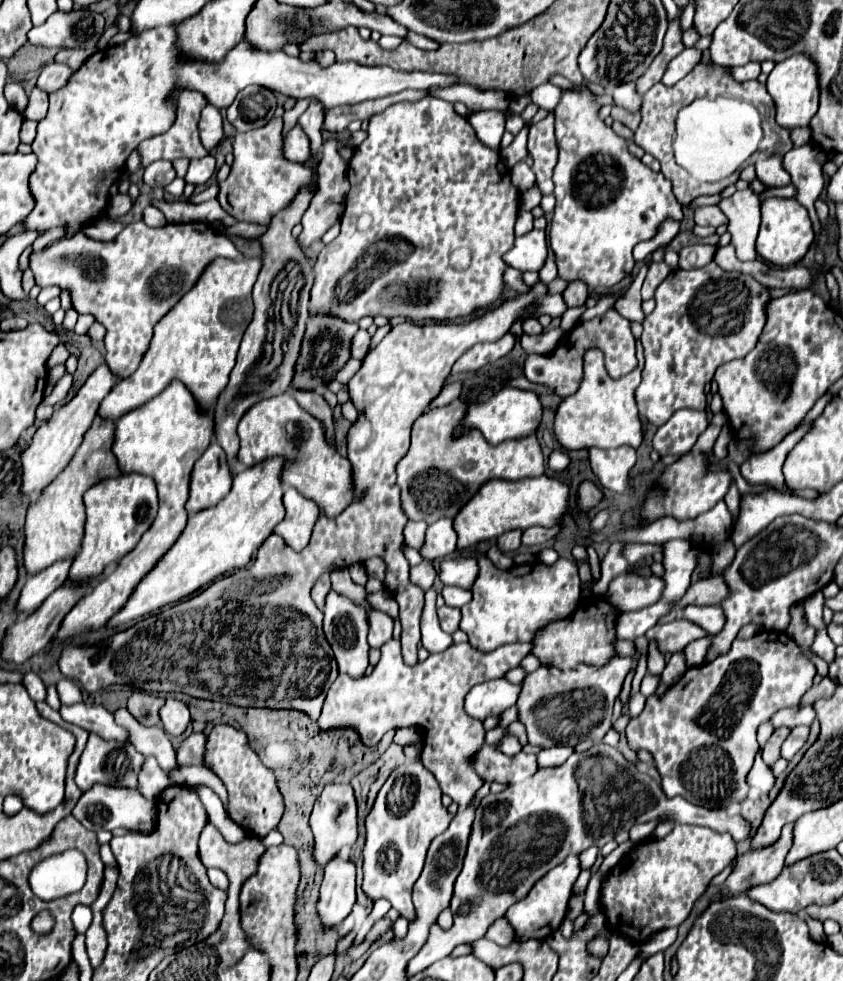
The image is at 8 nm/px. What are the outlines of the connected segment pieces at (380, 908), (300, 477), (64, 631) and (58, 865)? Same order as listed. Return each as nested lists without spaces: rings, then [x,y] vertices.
[[[377,900],[375,904],[373,904],[373,912],[367,916],[367,920],[361,924],[361,928],[359,928],[359,932],[357,932],[357,936],[355,936],[355,940],[353,940],[353,946],[359,946],[363,940],[365,940],[365,936],[367,936],[367,932],[371,930],[371,926],[379,920],[379,918],[383,918],[385,914],[387,914],[387,910],[391,908],[391,904],[387,902],[387,900]]]
[[[281,394],[281,396],[273,396],[269,400],[257,402],[241,418],[241,422],[237,426],[237,434],[241,438],[239,462],[241,462],[243,468],[255,466],[257,462],[263,462],[263,460],[273,458],[273,456],[283,456],[283,458],[287,458],[287,466],[283,468],[283,482],[287,486],[297,488],[303,496],[315,500],[319,510],[323,510],[327,516],[331,516],[331,518],[337,516],[347,504],[353,502],[355,496],[353,496],[353,482],[351,482],[351,464],[349,464],[349,460],[345,456],[341,456],[339,450],[327,440],[325,426],[321,424],[321,420],[317,420],[307,410],[303,410],[291,394]]]
[[[173,380],[169,388],[165,388],[157,398],[149,400],[147,404],[127,412],[115,422],[115,442],[113,454],[117,458],[121,474],[145,474],[151,476],[157,484],[157,492],[161,498],[161,516],[155,518],[153,528],[145,532],[137,548],[133,548],[121,564],[117,564],[105,578],[101,578],[91,592],[87,592],[65,616],[57,636],[53,638],[55,644],[63,644],[73,636],[89,634],[99,630],[107,624],[109,616],[113,616],[125,600],[131,596],[135,584],[139,584],[141,576],[145,576],[157,560],[173,546],[177,536],[183,532],[187,524],[185,500],[189,498],[189,474],[193,464],[201,454],[207,450],[213,438],[213,420],[209,414],[201,414],[191,392],[185,384]]]
[[[69,850],[41,860],[29,874],[29,884],[35,896],[53,900],[81,890],[85,872],[85,856],[77,856],[77,850]]]

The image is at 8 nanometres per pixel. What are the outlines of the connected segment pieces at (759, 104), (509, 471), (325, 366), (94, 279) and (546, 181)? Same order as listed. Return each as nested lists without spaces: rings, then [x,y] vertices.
[[[697,64],[685,78],[681,78],[675,86],[665,86],[663,82],[657,82],[645,96],[643,96],[643,106],[641,106],[641,124],[633,136],[633,140],[649,154],[653,154],[659,162],[661,162],[661,172],[665,174],[665,178],[669,178],[673,182],[673,192],[677,196],[677,200],[685,206],[687,202],[691,202],[695,196],[715,195],[721,190],[733,185],[739,179],[739,173],[742,169],[737,169],[731,176],[725,180],[717,182],[717,184],[708,184],[707,182],[697,182],[693,180],[693,176],[689,176],[689,172],[685,172],[685,168],[681,168],[675,162],[675,150],[673,150],[673,142],[677,136],[677,116],[679,110],[683,106],[689,106],[695,98],[701,96],[735,96],[735,98],[743,98],[747,102],[751,102],[759,112],[761,112],[761,126],[763,126],[763,140],[761,140],[761,148],[757,150],[757,158],[759,156],[773,156],[779,154],[783,156],[785,152],[791,150],[791,138],[789,138],[789,130],[777,126],[775,122],[775,104],[773,98],[767,94],[764,84],[757,80],[749,80],[749,82],[737,82],[733,78],[733,74],[727,68],[721,68],[719,64]]]
[[[457,398],[447,406],[433,408],[425,412],[421,418],[415,420],[413,432],[411,432],[411,448],[409,452],[399,460],[397,464],[397,484],[401,488],[401,508],[405,516],[413,522],[427,522],[433,524],[439,518],[455,518],[457,512],[477,494],[477,490],[491,478],[501,478],[501,480],[525,480],[525,478],[537,478],[545,470],[545,460],[539,448],[539,442],[535,436],[505,442],[499,446],[491,446],[479,432],[465,432],[465,436],[453,436],[453,428],[461,424],[465,418],[465,408],[469,408],[471,400],[469,398]]]
[[[331,316],[309,318],[307,330],[305,330],[305,340],[303,340],[303,346],[301,346],[301,356],[299,356],[297,368],[295,368],[295,380],[293,380],[293,384],[297,388],[303,388],[303,390],[323,392],[325,384],[329,380],[333,380],[335,374],[337,374],[337,370],[349,360],[351,338],[353,338],[353,334],[357,330],[359,330],[357,324],[341,322],[339,318],[331,318]]]
[[[135,222],[129,224],[115,240],[111,242],[101,242],[85,236],[83,232],[77,232],[73,236],[65,236],[51,246],[47,246],[41,252],[31,254],[31,264],[29,268],[35,274],[37,286],[61,286],[71,290],[71,300],[73,308],[79,314],[93,314],[97,322],[101,322],[107,328],[105,334],[105,362],[111,368],[111,372],[117,378],[127,378],[131,376],[139,362],[141,356],[145,354],[153,326],[197,284],[201,272],[215,260],[215,258],[231,258],[231,260],[241,260],[243,254],[233,246],[229,236],[215,232],[209,224],[205,222],[189,222],[189,224],[167,224],[161,228],[149,228],[145,222]]]
[[[550,111],[543,120],[533,124],[529,132],[529,154],[533,156],[533,172],[543,196],[553,194],[551,172],[557,162],[554,121],[554,112]]]

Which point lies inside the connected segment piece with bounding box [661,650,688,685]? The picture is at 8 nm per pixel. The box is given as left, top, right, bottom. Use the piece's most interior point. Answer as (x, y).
(676, 666)

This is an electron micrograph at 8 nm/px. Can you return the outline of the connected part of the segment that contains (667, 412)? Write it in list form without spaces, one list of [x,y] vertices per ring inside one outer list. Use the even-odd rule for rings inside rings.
[[[707,264],[697,270],[673,270],[655,290],[655,310],[645,316],[643,320],[643,334],[641,342],[645,348],[645,366],[643,366],[643,380],[635,392],[635,400],[639,406],[639,414],[647,418],[649,424],[661,426],[665,424],[673,412],[681,408],[705,410],[707,396],[705,384],[713,378],[715,370],[735,358],[747,356],[765,326],[765,312],[763,306],[769,300],[767,288],[761,286],[753,276],[743,276],[739,272],[729,272],[719,268],[717,264]]]

